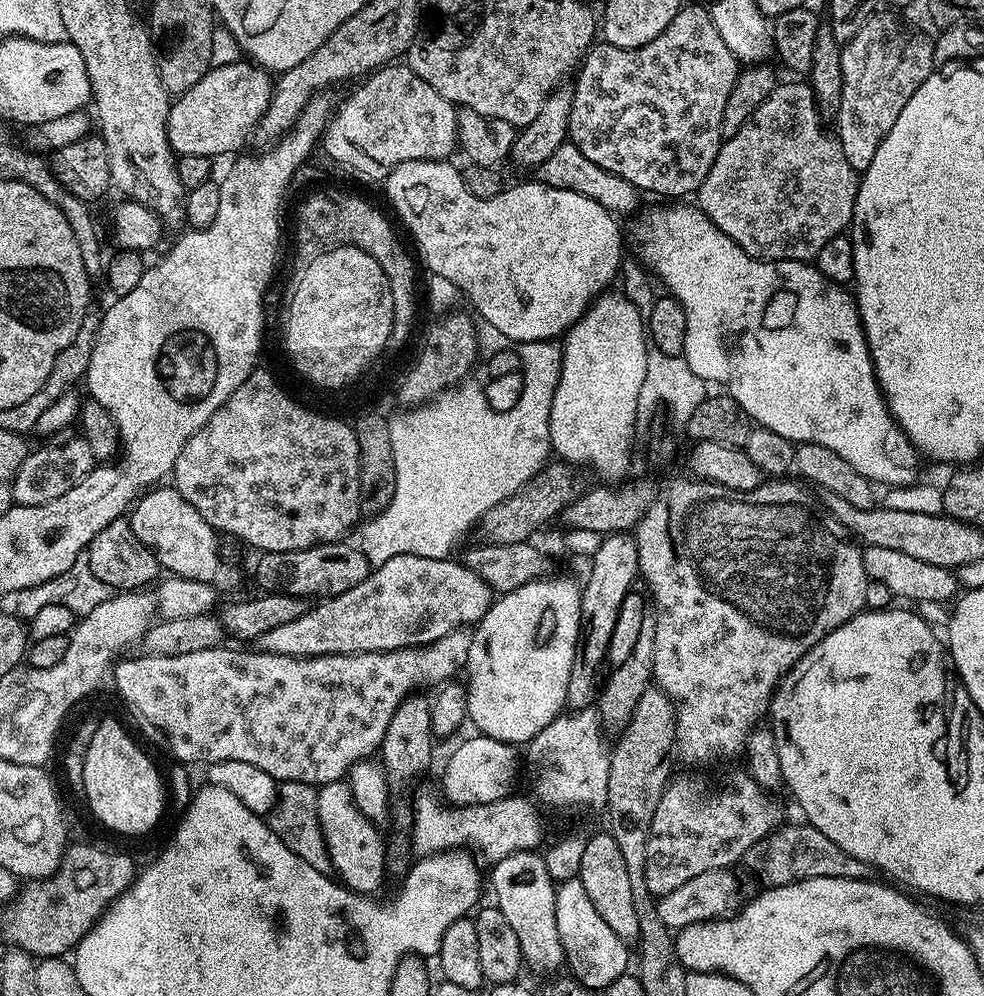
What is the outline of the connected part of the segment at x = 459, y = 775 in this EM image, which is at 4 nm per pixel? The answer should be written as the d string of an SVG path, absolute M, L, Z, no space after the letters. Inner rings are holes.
M479 734L472 735L460 743L449 756L442 776L441 793L447 803L462 805L484 805L500 801L511 795L518 776L518 754L513 745Z

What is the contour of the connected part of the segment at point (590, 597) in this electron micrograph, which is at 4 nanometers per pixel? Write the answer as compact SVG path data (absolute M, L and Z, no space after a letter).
M628 534L605 535L596 553L590 557L590 564L592 569L588 572L588 581L583 581L580 593L580 640L576 643L576 657L570 670L570 686L566 690L567 707L572 710L591 708L597 699L596 667L600 660L608 656L608 647L612 644L612 635L616 632L624 599L627 598L632 583L640 576L635 539Z

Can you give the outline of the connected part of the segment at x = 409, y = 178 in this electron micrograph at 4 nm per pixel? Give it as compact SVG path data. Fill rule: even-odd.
M415 160L414 162L402 162L386 178L386 185L388 184L388 200L393 204L394 207L396 207L396 212L398 215L400 215L401 222L408 227L408 232L410 235L412 235L412 240L414 243L416 243L417 250L420 251L420 256L418 255L419 263L423 265L423 267L425 264L425 266L432 271L431 275L433 277L441 276L442 278L446 278L448 281L450 281L451 284L462 293L463 299L465 296L465 298L468 299L474 307L476 307L477 313L475 312L475 315L477 317L480 315L481 317L479 319L483 321L483 323L494 326L494 330L498 330L498 334L502 334L505 341L515 342L516 344L529 344L530 342L542 342L543 340L555 341L557 338L563 337L565 333L567 333L568 329L574 327L574 325L576 325L576 323L582 318L582 314L595 302L596 297L604 295L605 292L609 291L609 289L613 287L612 279L614 279L615 276L617 279L618 273L622 268L622 255L620 256L620 228L618 225L616 225L618 220L613 213L606 211L606 209L604 209L598 202L594 202L582 194L574 194L574 190L558 190L549 184L541 184L539 182L531 183L532 184L516 184L513 186L513 188L511 185L505 187L504 191L500 192L494 198L479 200L478 198L474 198L474 194L470 194L470 190L464 181L463 171L461 171L459 167L455 168L455 166L452 165L452 162L449 162L448 160Z

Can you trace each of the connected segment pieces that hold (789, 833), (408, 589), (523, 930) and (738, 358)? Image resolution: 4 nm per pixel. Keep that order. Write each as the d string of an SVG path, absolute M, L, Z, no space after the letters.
M807 822L788 823L781 823L751 853L750 860L756 863L760 871L764 888L779 888L783 884L795 884L798 880L810 878L873 879L874 870L869 864L862 862L862 858L854 858L854 854L846 854L842 846L834 846L834 842L830 842L830 838L826 838L826 834L822 834L814 825Z
M398 554L398 558L390 558L390 562L375 565L369 571L367 578L362 582L358 582L358 586L353 586L351 590L346 590L337 596L321 599L319 602L313 603L308 612L302 614L302 618L294 618L294 622L286 622L286 626L278 626L276 629L267 632L267 634L262 634L255 640L255 647L262 652L282 654L283 656L329 656L330 654L358 654L359 652L389 652L399 648L416 648L420 644L429 644L446 634L450 634L450 630L461 626L475 626L490 610L494 599L492 587L482 578L478 578L478 574L470 571L459 559L452 559L435 560L434 558L422 558L414 554Z
M539 851L515 852L498 863L491 865L492 892L496 895L494 906L502 910L506 922L518 934L518 946L522 946L527 967L537 968L540 972L552 972L556 967L564 964L564 951L562 950L562 938L558 938L558 918L554 918L554 902L556 901L556 884L550 878L546 870L546 862Z
M668 202L665 208L648 208L645 207L643 211L635 217L636 221L632 224L632 240L636 243L635 255L638 257L641 264L653 277L656 276L665 284L667 291L675 296L677 302L686 310L686 346L684 347L684 361L690 366L690 370L694 370L694 374L701 376L709 385L721 384L723 391L734 398L734 402L738 402L742 406L742 410L748 415L749 420L755 422L761 428L769 428L774 430L774 434L782 434L782 438L791 440L793 445L805 444L806 442L814 442L818 446L826 446L830 450L834 450L842 458L846 458L846 462L850 462L850 466L854 466L854 470L858 470L858 474L862 474L866 479L871 480L873 485L887 486L888 488L905 488L908 484L917 483L921 479L920 476L920 460L922 461L921 453L917 452L913 444L908 441L908 436L898 426L896 419L892 417L888 410L888 404L884 400L884 393L880 391L880 384L876 381L876 367L872 365L872 355L868 349L868 343L864 337L864 327L860 321L860 310L856 307L856 297L843 284L835 284L830 282L818 269L811 263L802 260L759 260L750 254L746 254L746 250L742 250L742 246L738 246L738 242L734 242L726 234L722 234L722 230L718 230L718 226L714 226L714 222L710 222L710 218L702 211L699 206L692 206L687 208L687 203L684 202Z

